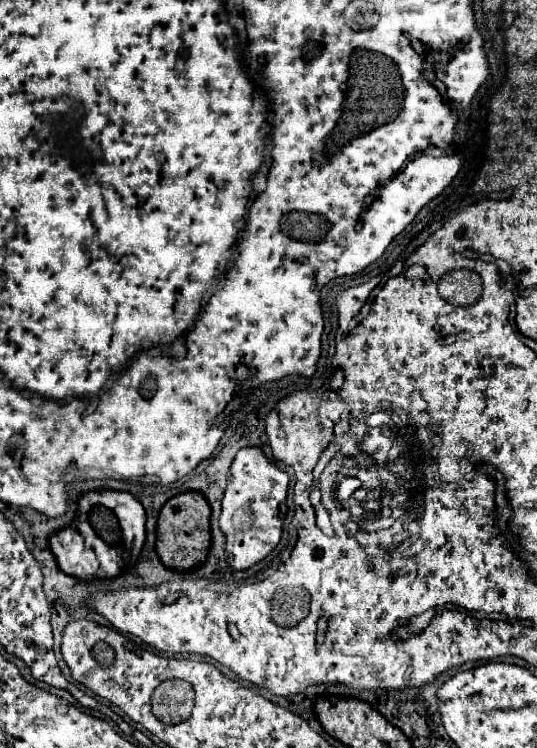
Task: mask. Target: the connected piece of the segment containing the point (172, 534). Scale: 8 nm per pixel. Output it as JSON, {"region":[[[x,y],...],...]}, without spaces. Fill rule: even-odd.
{"region":[[[187,491],[187,493],[179,493],[175,497],[171,497],[159,511],[159,519],[157,519],[157,543],[155,543],[155,551],[159,555],[159,559],[163,561],[163,565],[167,565],[169,569],[177,569],[177,571],[185,571],[191,569],[195,565],[201,565],[207,557],[207,549],[209,549],[209,517],[211,517],[211,509],[207,499],[203,497],[203,493],[195,493],[195,491]]]}

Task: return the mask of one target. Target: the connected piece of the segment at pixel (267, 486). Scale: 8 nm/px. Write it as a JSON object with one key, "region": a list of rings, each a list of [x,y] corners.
{"region":[[[243,447],[237,451],[229,469],[219,515],[219,529],[225,533],[227,563],[233,569],[249,569],[277,547],[287,509],[287,487],[287,473],[277,469],[259,447]]]}

